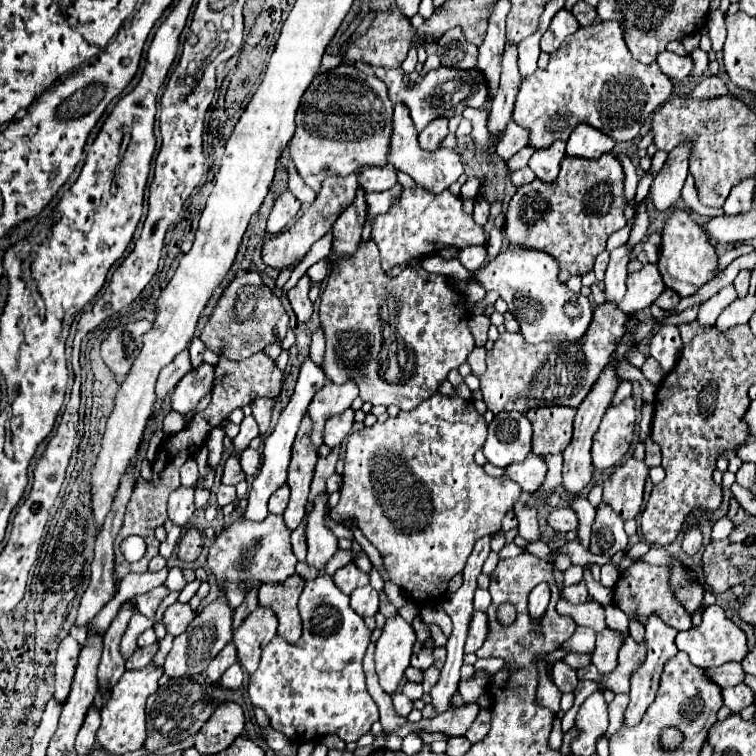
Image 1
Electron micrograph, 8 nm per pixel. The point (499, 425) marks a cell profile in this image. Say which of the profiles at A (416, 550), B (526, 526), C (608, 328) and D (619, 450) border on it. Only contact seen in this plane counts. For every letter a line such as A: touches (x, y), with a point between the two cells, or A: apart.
A: touches (486, 436)
B: apart
C: touches (511, 410)
D: apart

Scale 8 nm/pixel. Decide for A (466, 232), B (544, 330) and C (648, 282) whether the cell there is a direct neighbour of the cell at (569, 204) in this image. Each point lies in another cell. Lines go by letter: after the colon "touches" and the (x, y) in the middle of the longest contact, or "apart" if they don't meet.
A: apart
B: touches (545, 253)
C: apart

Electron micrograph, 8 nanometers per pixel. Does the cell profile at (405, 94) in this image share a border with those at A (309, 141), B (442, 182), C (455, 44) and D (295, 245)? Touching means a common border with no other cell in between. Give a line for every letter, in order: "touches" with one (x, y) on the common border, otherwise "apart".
A: touches (386, 86)
B: touches (409, 114)
C: touches (459, 68)
D: apart

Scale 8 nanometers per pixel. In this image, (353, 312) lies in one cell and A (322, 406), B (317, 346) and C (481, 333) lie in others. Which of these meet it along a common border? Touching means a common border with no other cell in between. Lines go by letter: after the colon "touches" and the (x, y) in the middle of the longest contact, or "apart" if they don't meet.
A: touches (344, 383)
B: touches (325, 344)
C: touches (470, 330)

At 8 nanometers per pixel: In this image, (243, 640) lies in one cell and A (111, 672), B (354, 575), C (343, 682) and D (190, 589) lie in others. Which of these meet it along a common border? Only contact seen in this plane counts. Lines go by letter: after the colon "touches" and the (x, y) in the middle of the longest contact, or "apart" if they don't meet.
A: apart
B: apart
C: touches (261, 654)
D: apart

